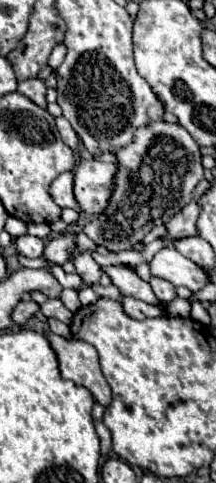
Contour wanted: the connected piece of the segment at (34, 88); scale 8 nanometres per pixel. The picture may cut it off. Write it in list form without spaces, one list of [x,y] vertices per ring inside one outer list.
[[[37,77],[35,79],[27,79],[27,81],[21,81],[19,87],[17,87],[17,93],[23,93],[29,101],[33,101],[35,105],[39,107],[47,107],[47,101],[45,101],[45,83],[39,81]]]

